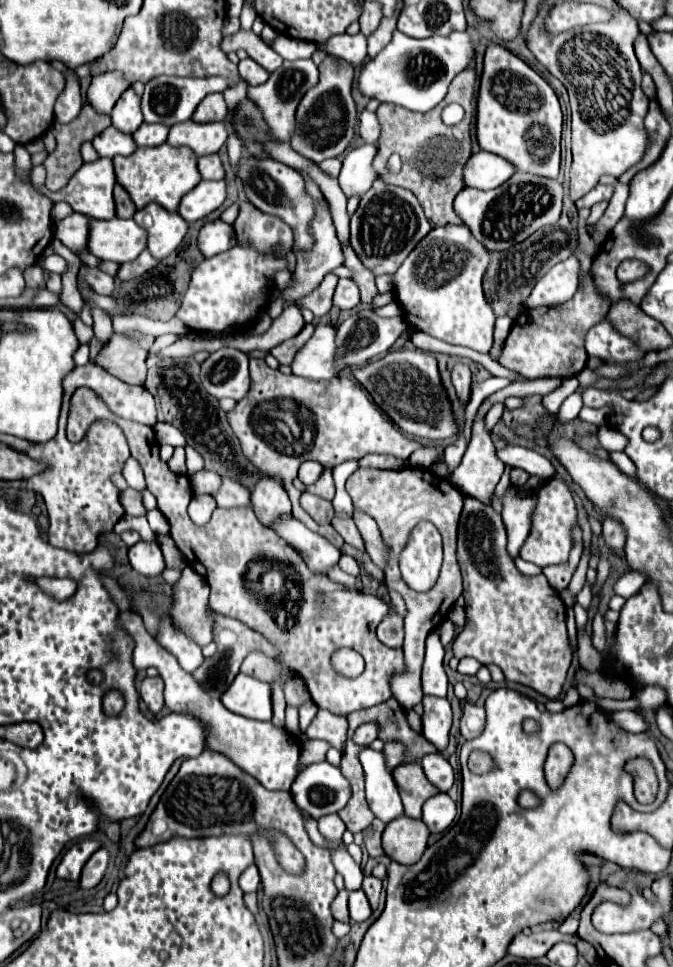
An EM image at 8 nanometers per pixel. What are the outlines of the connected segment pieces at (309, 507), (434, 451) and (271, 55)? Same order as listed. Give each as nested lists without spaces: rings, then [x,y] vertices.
[[[302,493],[300,495],[300,505],[302,509],[318,523],[318,525],[326,525],[332,521],[334,517],[334,509],[332,509],[332,503],[322,499],[322,497],[316,497],[316,495],[310,495],[310,493]]]
[[[426,445],[426,447],[418,449],[416,453],[412,453],[412,457],[410,457],[408,461],[410,461],[410,465],[412,465],[412,467],[424,467],[424,469],[428,469],[428,467],[436,461],[436,457],[438,457],[438,455],[442,455],[442,453],[444,453],[444,451],[442,451],[440,447]]]
[[[238,31],[236,35],[228,37],[222,41],[222,49],[226,53],[230,51],[238,51],[238,49],[244,49],[258,65],[262,65],[268,73],[276,71],[280,65],[282,65],[282,57],[270,47],[266,45],[260,37],[256,35],[246,35],[246,31]]]

